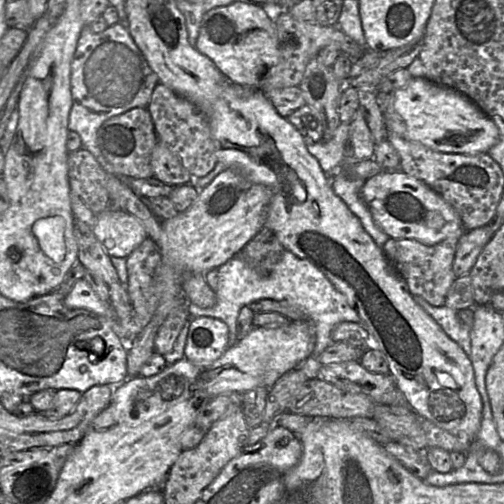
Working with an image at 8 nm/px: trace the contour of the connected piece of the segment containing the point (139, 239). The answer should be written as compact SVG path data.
M118 208L104 210L92 229L110 257L127 258L148 237L135 216Z

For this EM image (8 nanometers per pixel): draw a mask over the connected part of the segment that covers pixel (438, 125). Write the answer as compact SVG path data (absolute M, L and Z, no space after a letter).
M413 77L405 87L397 89L394 92L394 106L406 124L406 139L438 152L465 155L488 153L500 139L495 123L470 99L426 77Z

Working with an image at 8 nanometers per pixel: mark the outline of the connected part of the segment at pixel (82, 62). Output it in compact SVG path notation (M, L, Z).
M121 21L108 26L100 33L93 32L90 26L85 26L82 29L71 63L70 86L72 107L69 114L68 129L80 135L82 148L88 150L108 174L119 177L126 184L128 184L128 179L131 177L118 175L113 166L106 160L98 144L98 130L106 120L114 116L123 114L133 108L147 107L153 90L158 83L158 76L150 68L142 51Z

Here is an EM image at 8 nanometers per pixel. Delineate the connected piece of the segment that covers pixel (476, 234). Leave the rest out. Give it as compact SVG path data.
M489 225L464 232L453 261L453 272L457 278L470 273L478 256L494 234Z

